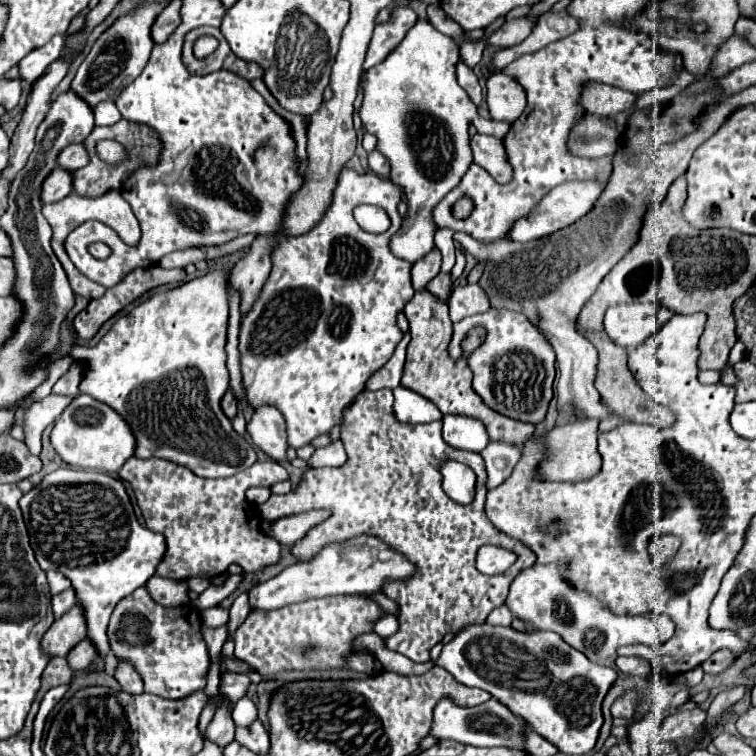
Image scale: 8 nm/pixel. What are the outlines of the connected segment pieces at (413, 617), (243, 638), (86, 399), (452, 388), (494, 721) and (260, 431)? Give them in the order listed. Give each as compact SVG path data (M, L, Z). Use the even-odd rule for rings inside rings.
M383 389L383 391L363 391L357 395L353 405L345 409L345 429L340 431L340 439L347 453L347 463L341 467L321 467L321 469L309 469L297 489L289 491L287 495L271 495L259 509L263 521L275 521L281 517L291 517L299 513L307 513L313 509L323 509L329 511L331 515L311 527L307 535L293 545L293 555L297 561L309 561L313 559L323 545L337 543L337 541L347 541L357 535L373 535L379 537L383 543L411 559L415 563L415 573L413 577L407 577L405 581L387 581L383 593L393 599L399 607L399 631L391 637L385 639L385 647L391 651L397 651L405 657L409 657L415 663L425 663L429 661L429 651L435 647L445 633L453 631L459 633L467 625L481 625L485 623L487 615L501 607L507 599L509 585L513 579L527 567L535 563L535 555L519 541L513 541L505 533L501 533L489 517L485 517L485 495L487 495L487 471L485 471L485 461L481 455L463 451L463 449L453 449L451 445L445 445L441 437L441 421L433 423L419 423L419 425L405 425L399 423L395 413L393 413L393 391ZM453 457L459 463L467 463L473 467L477 475L477 495L473 503L469 505L459 505L453 499L449 499L441 487L441 473L439 465L443 459ZM481 545L499 545L503 549L511 549L517 555L517 561L513 563L511 569L507 569L501 575L487 577L477 571L475 567L475 555Z
M331 597L309 599L281 607L277 611L253 611L235 633L235 655L259 669L263 677L275 675L283 669L331 669L345 667L343 655L351 651L351 641L367 631L373 631L373 623L383 615L383 609L363 597ZM305 645L315 645L313 653L303 653Z
M77 395L55 421L55 427L51 431L51 445L71 467L117 473L123 463L133 455L135 437L131 433L131 427L119 413L89 395Z
M421 289L421 291L415 291L413 299L405 305L405 315L409 319L411 343L407 345L407 359L405 359L405 367L403 367L401 385L423 395L425 399L433 401L441 409L443 415L455 413L455 415L467 415L467 417L479 419L487 427L491 441L523 447L525 441L529 441L529 437L533 437L535 425L513 421L513 419L509 419L501 413L495 413L493 409L489 409L481 401L481 397L477 397L477 393L473 393L473 387L471 387L473 373L467 367L467 357L483 342L485 338L484 329L476 327L468 333L461 344L465 353L455 363L447 355L447 345L449 345L449 339L451 339L451 319L449 319L447 303L437 299L427 289Z
M451 697L441 699L433 711L433 723L429 735L435 739L451 739L465 745L475 747L501 747L509 745L515 749L525 749L523 745L523 719L513 715L503 703L497 699L489 699L479 707L459 707Z
M261 405L261 409L253 411L251 421L247 423L247 431L253 443L271 455L275 461L285 459L287 451L287 435L285 435L285 419L279 409L273 405Z

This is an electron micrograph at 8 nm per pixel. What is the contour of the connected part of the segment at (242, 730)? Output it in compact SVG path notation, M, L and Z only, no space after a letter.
M255 719L249 727L235 727L235 739L259 755L265 755L269 749L267 731L265 731L261 719Z

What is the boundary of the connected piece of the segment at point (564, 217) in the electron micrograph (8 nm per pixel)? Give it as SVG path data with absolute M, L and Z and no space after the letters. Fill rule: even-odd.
M571 181L571 183L561 183L557 185L557 189L551 189L529 213L529 217L521 217L513 223L509 239L511 241L535 241L541 239L545 235L551 235L553 231L559 231L567 225L571 225L573 221L577 221L579 217L583 217L589 211L589 205L593 205L597 201L597 197L601 195L601 183L597 181Z

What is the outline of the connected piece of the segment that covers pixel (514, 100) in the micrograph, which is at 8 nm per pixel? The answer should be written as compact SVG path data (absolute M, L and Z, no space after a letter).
M493 73L485 85L485 103L491 119L513 123L525 111L523 87L503 73Z

